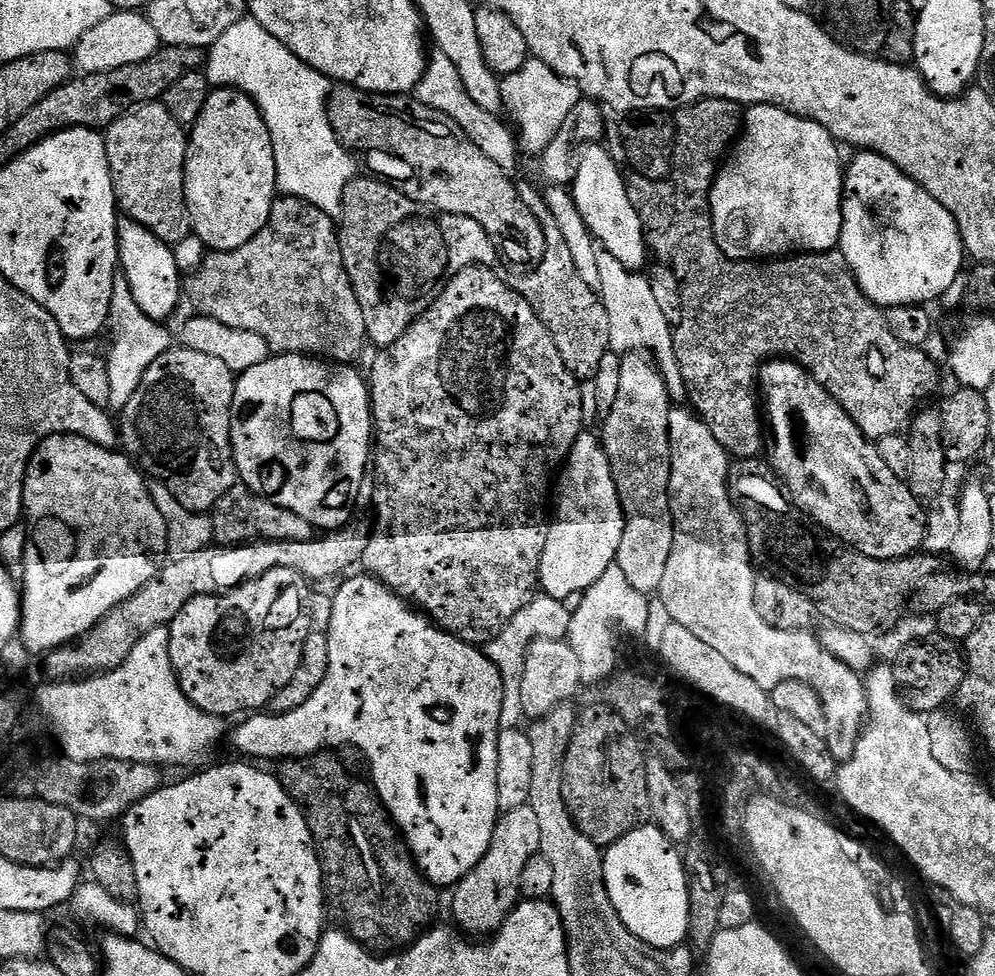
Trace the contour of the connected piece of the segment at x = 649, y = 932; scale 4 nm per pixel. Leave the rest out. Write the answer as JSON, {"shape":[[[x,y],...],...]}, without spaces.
{"shape":[[[655,826],[635,828],[623,836],[619,842],[604,852],[604,881],[618,910],[618,918],[626,922],[630,931],[651,948],[678,948],[688,940],[690,922],[690,894],[688,893],[688,875],[684,872],[684,862],[677,845],[668,840],[666,834]]]}

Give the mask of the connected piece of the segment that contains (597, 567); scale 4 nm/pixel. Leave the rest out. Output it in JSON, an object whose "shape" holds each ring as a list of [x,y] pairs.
{"shape":[[[585,430],[580,433],[559,473],[560,497],[557,500],[555,497],[554,500],[554,519],[548,525],[546,550],[542,550],[540,563],[540,588],[543,595],[553,596],[556,600],[565,602],[571,601],[571,596],[576,598],[587,591],[602,574],[606,573],[611,564],[616,563],[618,546],[624,533],[624,511],[618,498],[610,458],[606,454],[601,437],[591,436],[590,432]]]}

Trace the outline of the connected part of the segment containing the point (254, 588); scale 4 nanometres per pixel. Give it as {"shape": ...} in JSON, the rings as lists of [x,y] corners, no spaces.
{"shape":[[[275,568],[237,588],[186,602],[168,628],[170,658],[186,698],[198,710],[221,718],[267,709],[302,662],[302,650],[312,631],[313,593],[308,588],[309,581],[302,574]]]}

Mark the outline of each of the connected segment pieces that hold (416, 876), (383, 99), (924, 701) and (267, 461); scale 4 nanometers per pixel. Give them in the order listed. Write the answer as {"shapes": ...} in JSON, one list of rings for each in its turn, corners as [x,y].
{"shapes":[[[[317,754],[315,756],[298,756],[295,760],[286,760],[279,765],[278,779],[280,785],[286,790],[286,794],[291,800],[302,809],[308,829],[312,835],[312,843],[316,850],[316,856],[320,860],[320,869],[324,875],[324,895],[326,897],[327,907],[336,915],[336,920],[341,929],[347,932],[352,939],[357,940],[363,948],[368,949],[373,954],[395,954],[404,951],[405,948],[411,948],[425,932],[433,927],[432,919],[436,916],[436,907],[439,906],[440,900],[436,897],[438,892],[437,885],[424,879],[424,874],[421,872],[415,860],[412,859],[412,853],[408,851],[407,844],[404,843],[397,827],[392,822],[391,816],[388,815],[384,808],[384,803],[377,796],[375,787],[367,779],[359,780],[356,776],[351,776],[346,769],[340,765],[340,760],[336,754]]],[[[337,83],[328,93],[328,121],[334,130],[336,139],[340,141],[341,148],[347,148],[349,152],[357,157],[364,156],[365,166],[372,171],[369,173],[373,177],[383,178],[385,181],[398,186],[405,196],[409,196],[412,199],[413,205],[420,206],[420,204],[425,204],[426,207],[433,208],[433,213],[436,214],[474,218],[474,222],[478,222],[478,226],[482,226],[482,230],[486,230],[486,234],[495,244],[496,250],[500,253],[506,268],[508,264],[509,270],[516,272],[512,274],[524,274],[520,272],[525,272],[525,274],[531,273],[542,262],[544,257],[544,231],[538,222],[538,218],[534,218],[534,214],[526,206],[526,202],[522,202],[519,187],[515,183],[512,185],[513,177],[509,173],[504,172],[502,166],[498,166],[498,162],[494,162],[494,158],[486,158],[486,154],[482,154],[482,150],[478,146],[474,146],[474,142],[470,142],[470,138],[461,130],[458,122],[454,122],[446,114],[426,106],[422,101],[408,94],[403,96],[379,96],[377,92],[363,92],[349,84]]],[[[932,634],[929,640],[921,644],[912,644],[904,648],[896,656],[896,661],[890,664],[892,677],[900,695],[900,701],[910,710],[927,714],[938,712],[945,707],[944,704],[953,699],[956,691],[964,681],[966,656],[961,645],[955,640],[947,640],[945,636]]],[[[272,354],[269,355],[266,362],[262,362],[258,366],[250,366],[250,370],[241,372],[236,377],[236,389],[232,404],[232,453],[236,459],[239,479],[252,494],[260,498],[274,498],[276,503],[282,505],[286,510],[294,510],[294,514],[306,518],[306,522],[310,522],[314,526],[320,526],[328,519],[336,520],[339,518],[340,508],[338,505],[332,504],[332,496],[356,497],[364,471],[370,465],[370,449],[374,444],[370,388],[365,377],[363,380],[354,369],[355,367],[329,362],[323,358],[299,354]]]]}

